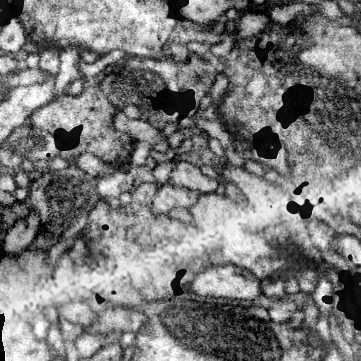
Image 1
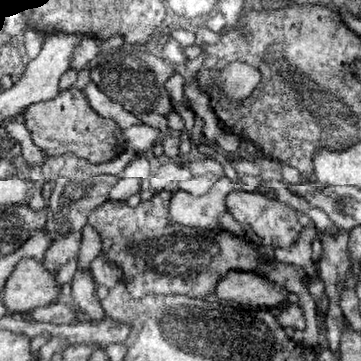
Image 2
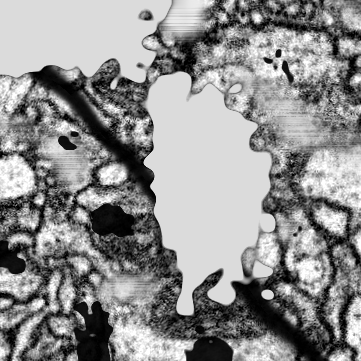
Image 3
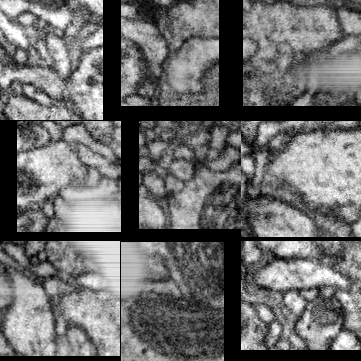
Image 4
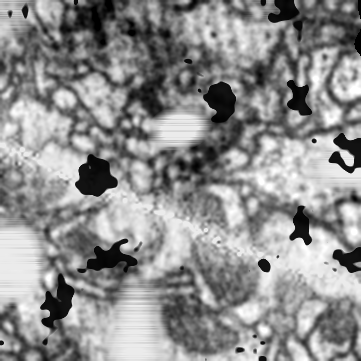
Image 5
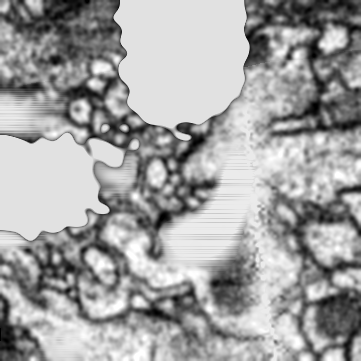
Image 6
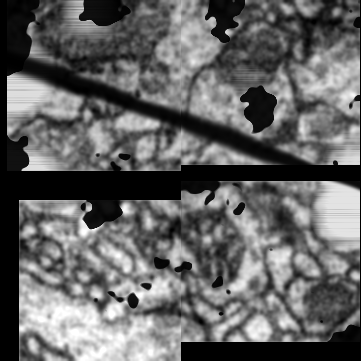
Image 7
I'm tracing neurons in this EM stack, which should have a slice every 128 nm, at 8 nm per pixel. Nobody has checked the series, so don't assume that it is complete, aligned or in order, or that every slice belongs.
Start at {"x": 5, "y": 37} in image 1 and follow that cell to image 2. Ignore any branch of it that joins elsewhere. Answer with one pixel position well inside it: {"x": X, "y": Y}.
{"x": 15, "y": 23}

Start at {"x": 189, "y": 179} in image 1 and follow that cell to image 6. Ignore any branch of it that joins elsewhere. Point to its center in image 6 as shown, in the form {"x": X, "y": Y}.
{"x": 156, "y": 173}

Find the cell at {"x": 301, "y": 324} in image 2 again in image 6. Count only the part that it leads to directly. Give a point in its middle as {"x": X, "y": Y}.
{"x": 316, "y": 292}

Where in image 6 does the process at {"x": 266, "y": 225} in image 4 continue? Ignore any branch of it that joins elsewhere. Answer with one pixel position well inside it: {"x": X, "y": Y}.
{"x": 332, "y": 243}

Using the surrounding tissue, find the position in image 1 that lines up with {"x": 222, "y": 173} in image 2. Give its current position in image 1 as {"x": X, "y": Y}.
{"x": 225, "y": 178}

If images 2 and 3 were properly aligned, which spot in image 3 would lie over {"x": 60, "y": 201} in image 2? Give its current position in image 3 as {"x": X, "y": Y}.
{"x": 58, "y": 188}

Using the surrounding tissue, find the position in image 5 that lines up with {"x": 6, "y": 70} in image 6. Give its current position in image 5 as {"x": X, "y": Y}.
{"x": 9, "y": 56}

